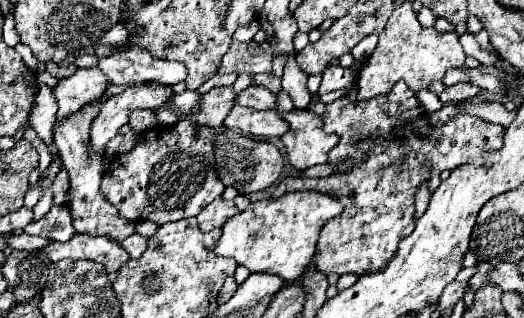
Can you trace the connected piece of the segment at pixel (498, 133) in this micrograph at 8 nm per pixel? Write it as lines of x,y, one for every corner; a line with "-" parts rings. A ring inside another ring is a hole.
405,82
393,86
387,96
365,102
339,98
327,104
321,120
329,134
341,138
329,152
327,164
337,168
351,156
351,170
339,170
319,180
285,178
275,188
273,198
281,198
287,192
319,188
319,192
337,198
345,206
343,214
325,224
323,236
319,238
315,266
323,274
353,272
363,276
373,270
383,270
395,256
399,242
413,232
415,192
423,182
431,180
431,170
441,174
443,170
455,170
463,164
483,166
483,154
501,150
505,134
503,126
477,116
457,116
447,124
431,126
427,112
419,108
415,94

